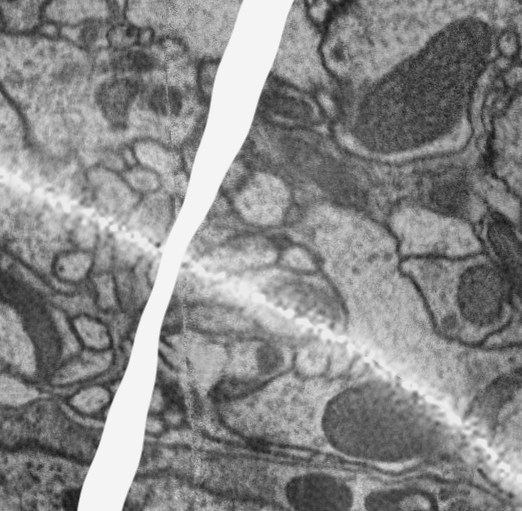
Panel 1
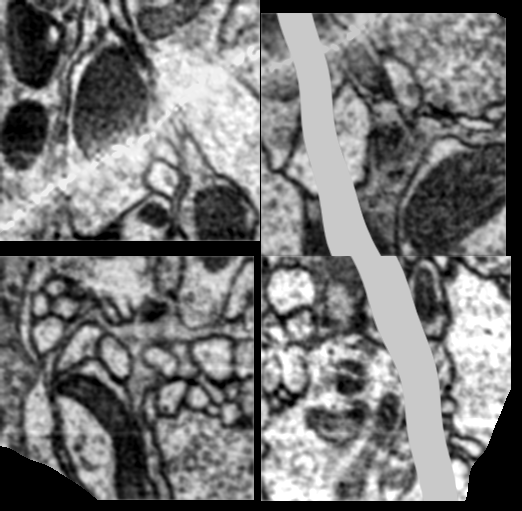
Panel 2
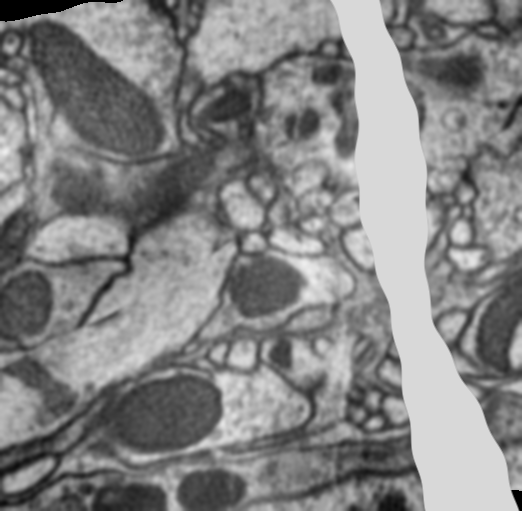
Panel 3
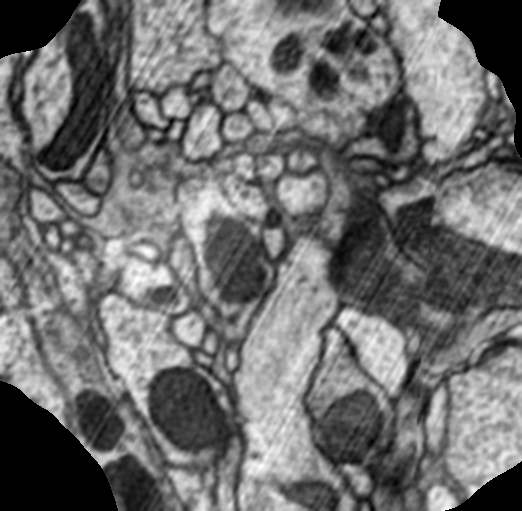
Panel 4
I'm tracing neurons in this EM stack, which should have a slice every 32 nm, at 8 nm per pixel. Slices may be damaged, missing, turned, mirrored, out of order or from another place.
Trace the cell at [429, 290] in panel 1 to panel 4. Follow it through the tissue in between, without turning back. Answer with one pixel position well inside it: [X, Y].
[353, 417]

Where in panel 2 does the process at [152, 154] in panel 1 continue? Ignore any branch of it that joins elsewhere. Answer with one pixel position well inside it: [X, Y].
[292, 370]

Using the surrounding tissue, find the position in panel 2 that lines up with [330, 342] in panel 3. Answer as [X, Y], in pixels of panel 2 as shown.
[139, 274]

